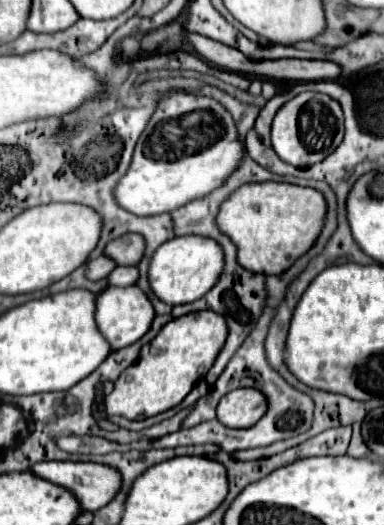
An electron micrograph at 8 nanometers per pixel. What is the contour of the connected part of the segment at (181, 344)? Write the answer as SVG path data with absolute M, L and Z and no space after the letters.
M201 310L167 322L159 334L151 340L149 348L141 348L135 364L125 368L115 380L115 388L105 396L107 416L123 416L127 420L143 420L161 414L177 406L213 366L223 342L227 338L227 326L223 318L211 310Z

